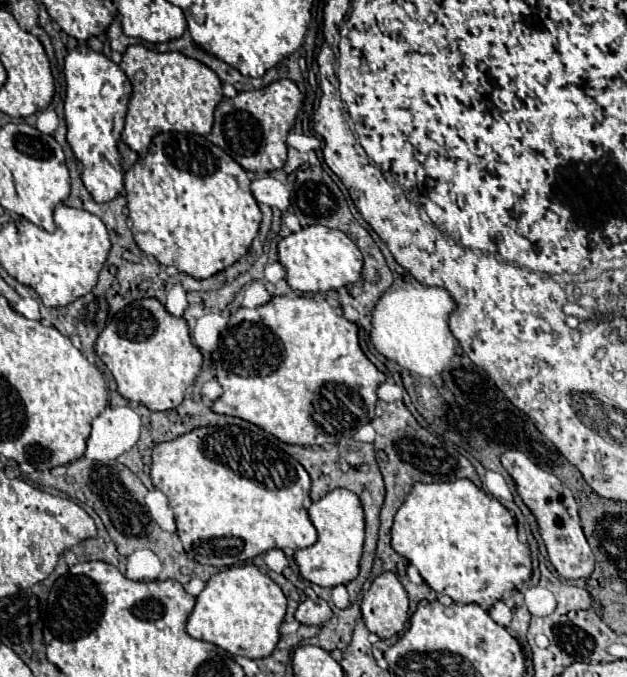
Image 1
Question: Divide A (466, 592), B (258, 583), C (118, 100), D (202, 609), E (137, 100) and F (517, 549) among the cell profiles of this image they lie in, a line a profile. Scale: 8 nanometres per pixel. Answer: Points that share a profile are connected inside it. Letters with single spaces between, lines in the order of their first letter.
A F
B D
C
E

